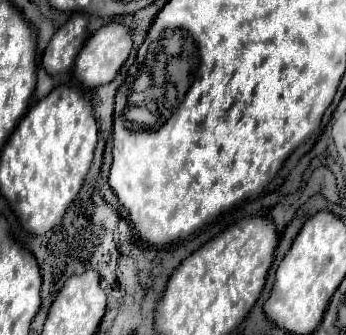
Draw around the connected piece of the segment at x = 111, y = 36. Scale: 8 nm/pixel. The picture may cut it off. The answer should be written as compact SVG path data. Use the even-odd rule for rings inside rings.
M106 24L88 38L74 62L74 74L84 86L102 86L116 78L132 52L132 36L122 24Z

